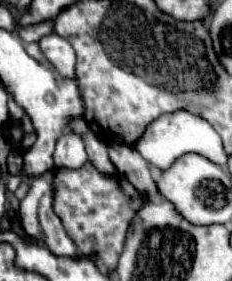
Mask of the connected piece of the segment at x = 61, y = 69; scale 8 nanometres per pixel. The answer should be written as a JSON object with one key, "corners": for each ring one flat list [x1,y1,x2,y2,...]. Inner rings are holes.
{"corners":[[51,33,39,41,39,47,61,77,75,77,75,51,67,39]]}

